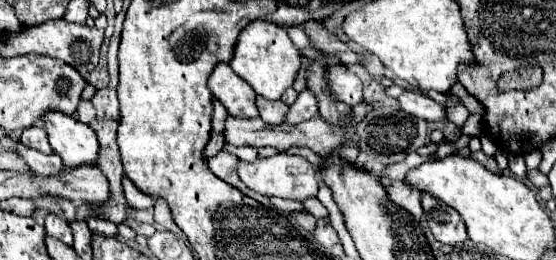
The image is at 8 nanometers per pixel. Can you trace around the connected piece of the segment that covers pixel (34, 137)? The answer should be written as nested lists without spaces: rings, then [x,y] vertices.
[[[37,125],[27,127],[27,129],[21,133],[21,143],[25,143],[27,147],[37,149],[37,151],[41,151],[41,153],[47,153],[47,155],[53,153],[53,149],[49,147],[49,141],[47,141],[45,129],[43,129],[43,127],[37,127]]]

